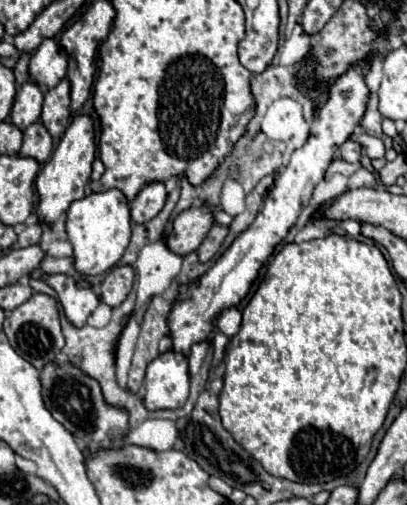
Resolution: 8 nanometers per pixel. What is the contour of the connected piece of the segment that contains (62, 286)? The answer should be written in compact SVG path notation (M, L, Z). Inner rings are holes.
M34 269L30 277L44 279L58 293L64 315L74 327L84 327L88 315L100 305L100 299L92 289L76 287L76 281L68 275L46 275L40 269Z

